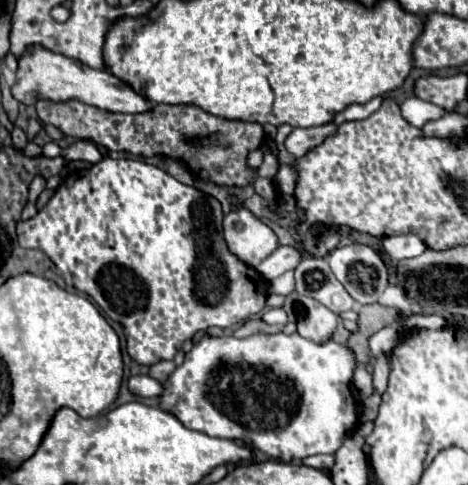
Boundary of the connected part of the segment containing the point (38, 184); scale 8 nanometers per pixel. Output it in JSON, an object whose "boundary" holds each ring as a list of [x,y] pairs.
{"boundary":[[[37,175],[29,185],[29,202],[35,203],[43,189],[45,189],[45,179],[41,175]]]}

